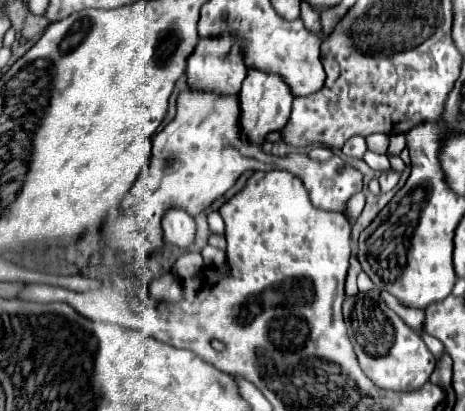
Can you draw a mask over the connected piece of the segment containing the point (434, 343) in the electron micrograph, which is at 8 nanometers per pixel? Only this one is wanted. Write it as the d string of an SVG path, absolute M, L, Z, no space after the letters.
M422 334L422 339L436 359L440 358L443 355L444 346L438 339L428 334Z

